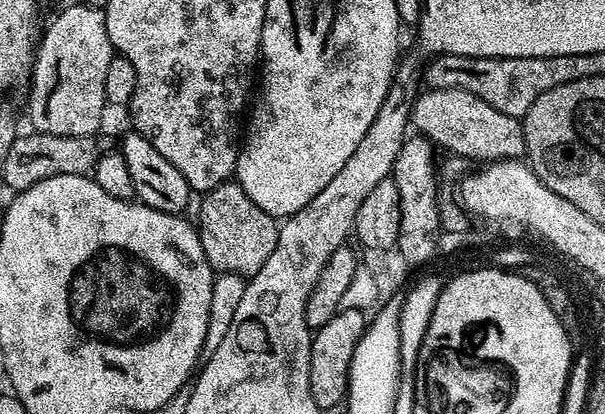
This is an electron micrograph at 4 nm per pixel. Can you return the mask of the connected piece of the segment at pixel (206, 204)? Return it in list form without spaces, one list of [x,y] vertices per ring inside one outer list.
[[[228,181],[215,187],[202,196],[203,204],[199,207],[199,223],[197,230],[201,249],[205,249],[205,257],[211,270],[216,273],[233,273],[250,277],[255,275],[269,261],[269,253],[277,245],[280,224],[276,216],[265,213],[245,193],[243,186],[237,181]]]

